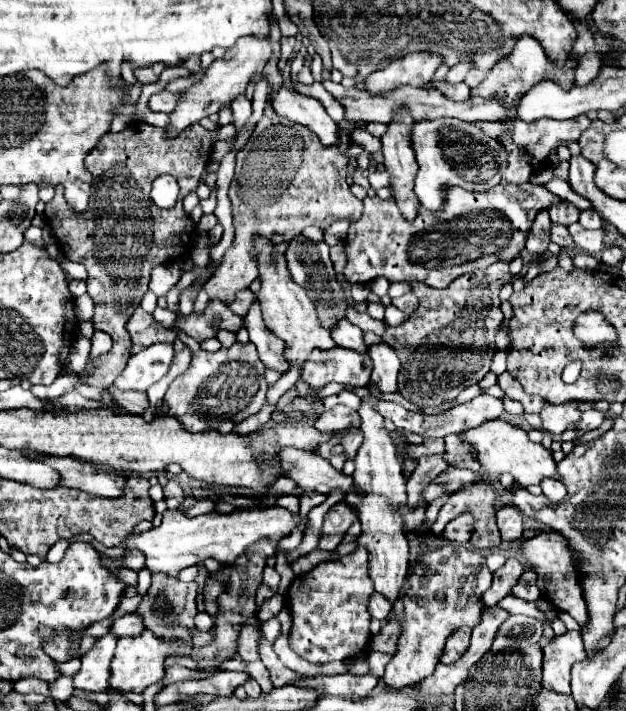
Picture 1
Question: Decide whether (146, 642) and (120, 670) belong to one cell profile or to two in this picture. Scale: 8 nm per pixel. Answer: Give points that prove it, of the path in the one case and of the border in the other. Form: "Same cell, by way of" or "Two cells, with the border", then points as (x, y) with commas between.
Same cell, by way of (129, 656)

